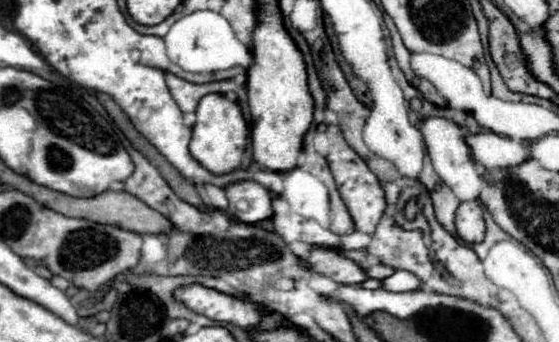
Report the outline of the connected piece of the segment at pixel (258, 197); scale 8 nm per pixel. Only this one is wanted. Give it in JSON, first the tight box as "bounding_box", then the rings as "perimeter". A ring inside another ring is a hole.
{"bounding_box":[224,182,272,224],"perimeter":[[[236,182],[224,192],[230,202],[232,218],[244,224],[256,224],[272,218],[272,194],[258,182]]]}

